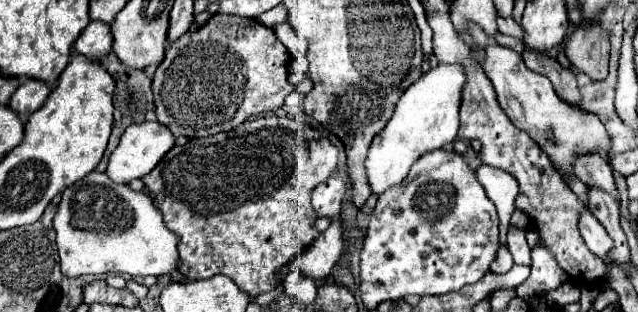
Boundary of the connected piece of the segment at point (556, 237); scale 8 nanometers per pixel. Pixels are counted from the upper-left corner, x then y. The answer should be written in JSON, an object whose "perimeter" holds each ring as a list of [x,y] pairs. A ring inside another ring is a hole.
{"perimeter":[[[476,67],[476,71],[472,71],[472,79],[468,79],[468,87],[464,87],[462,105],[460,105],[458,137],[468,139],[468,141],[478,139],[482,143],[482,151],[480,151],[482,163],[504,169],[516,177],[516,181],[520,183],[516,207],[530,215],[530,219],[536,223],[538,231],[542,233],[542,239],[548,243],[548,247],[552,247],[556,261],[570,277],[574,279],[584,277],[582,281],[586,283],[602,279],[606,267],[600,257],[588,251],[578,231],[578,215],[584,203],[560,179],[550,159],[544,155],[544,151],[540,151],[540,147],[536,147],[536,143],[528,137],[528,133],[514,127],[508,115],[504,115],[502,107],[498,105],[494,87],[490,79],[484,75],[482,67]]]}

